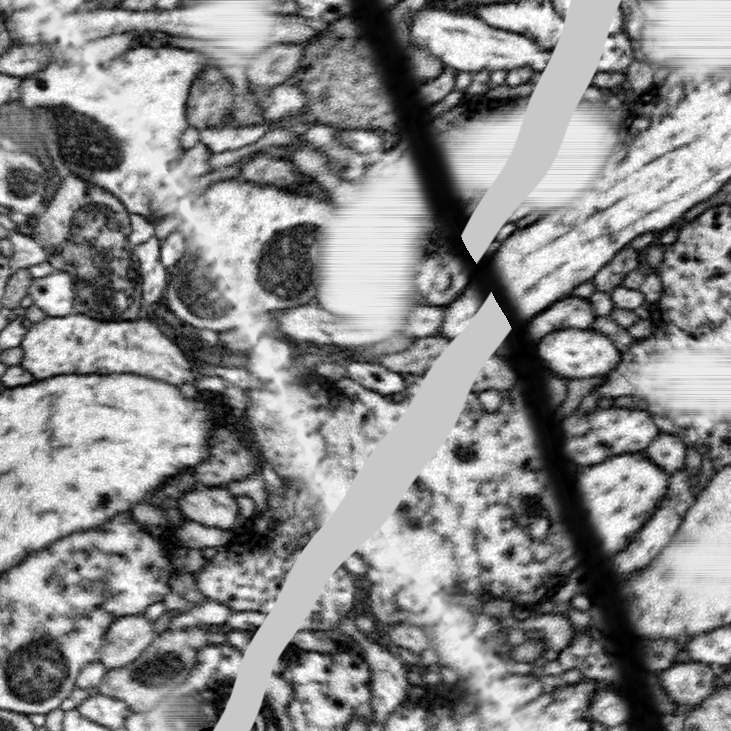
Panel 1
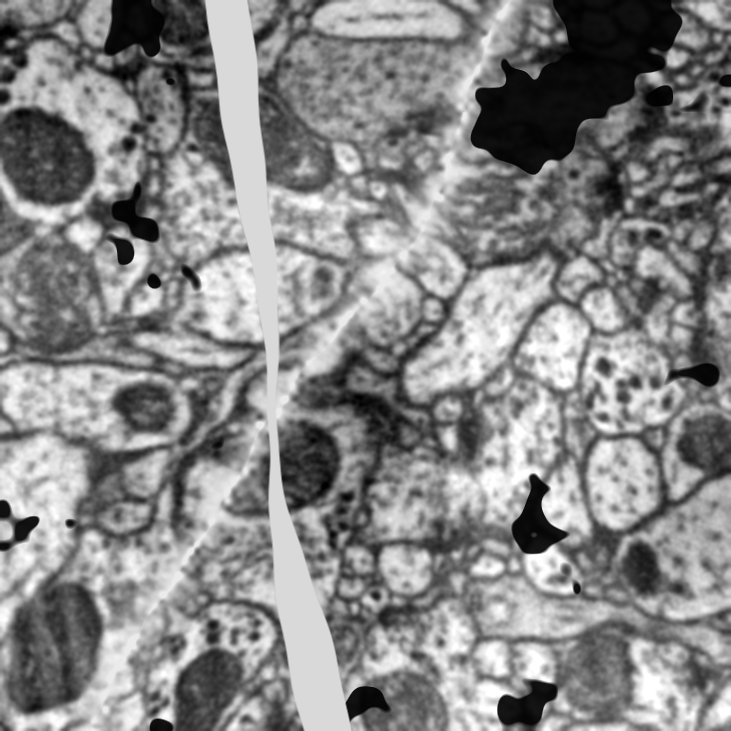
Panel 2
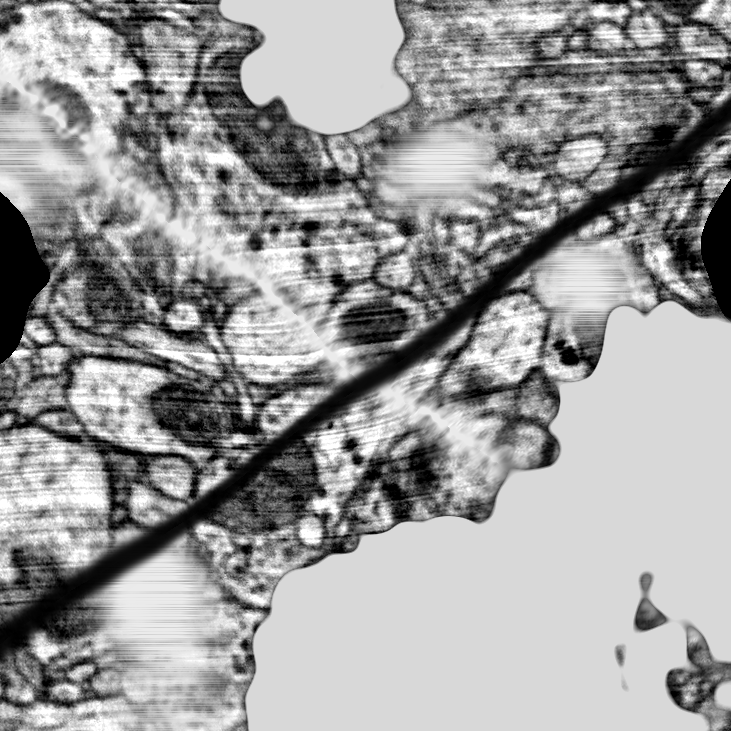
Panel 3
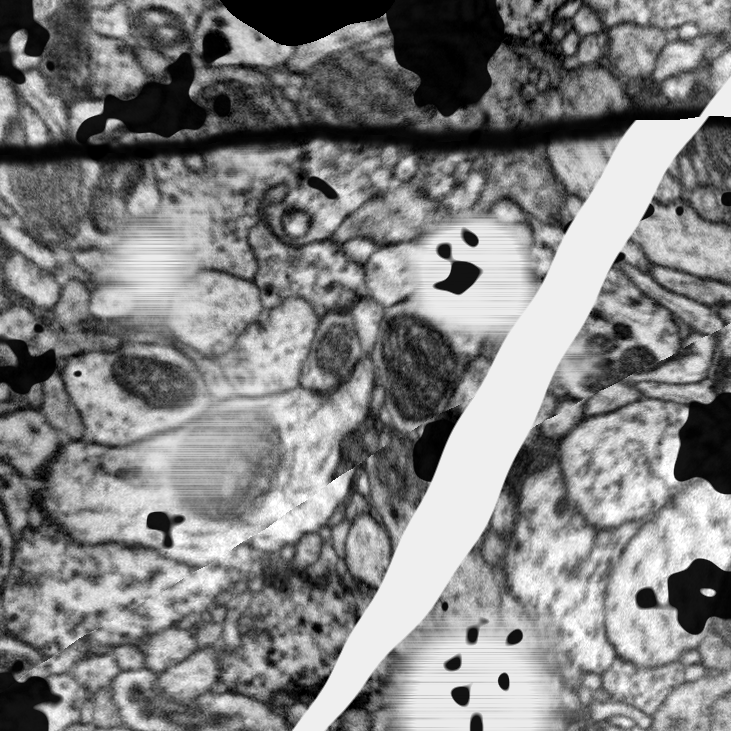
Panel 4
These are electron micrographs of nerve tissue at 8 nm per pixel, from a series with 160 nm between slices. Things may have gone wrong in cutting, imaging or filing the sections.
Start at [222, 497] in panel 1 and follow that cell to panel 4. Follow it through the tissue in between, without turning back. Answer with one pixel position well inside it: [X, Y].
[23, 438]

